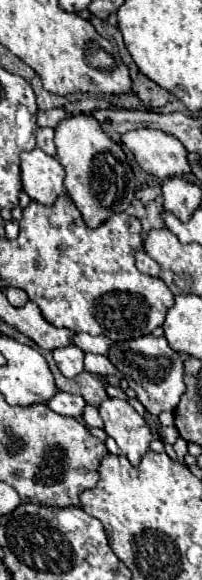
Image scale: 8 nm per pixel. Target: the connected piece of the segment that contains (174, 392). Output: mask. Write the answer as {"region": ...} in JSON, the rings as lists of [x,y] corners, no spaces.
{"region":[[[139,336],[131,342],[115,342],[111,350],[105,354],[117,370],[125,376],[129,388],[137,394],[137,400],[145,406],[145,410],[153,416],[159,416],[159,412],[169,410],[173,412],[179,404],[179,398],[185,392],[183,384],[183,358],[179,352],[171,350],[165,336]]]}

